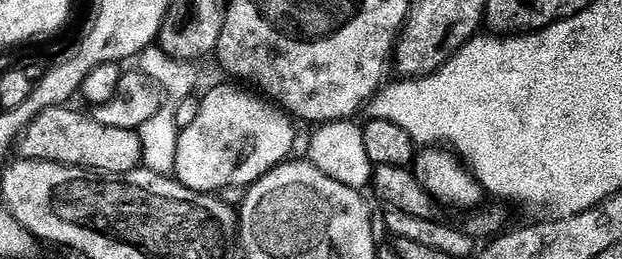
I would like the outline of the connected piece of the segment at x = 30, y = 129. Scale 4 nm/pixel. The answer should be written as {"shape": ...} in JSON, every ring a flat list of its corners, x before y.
{"shape":[[72,107,42,109,26,122,17,141,17,153,28,161,52,161,58,165,75,165,79,169,97,169,101,173,128,173,143,165,143,139,134,129,122,129,108,125,106,120,78,113]]}

